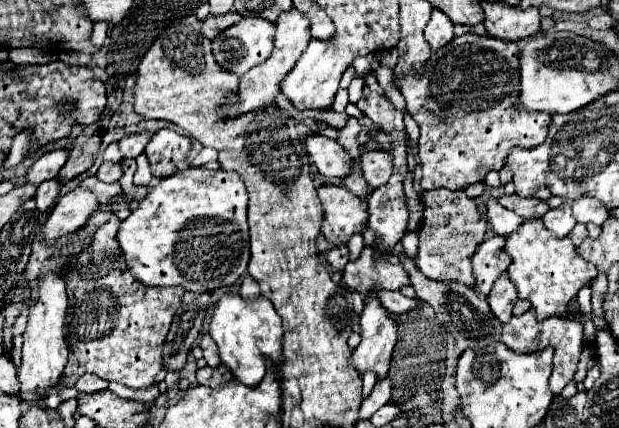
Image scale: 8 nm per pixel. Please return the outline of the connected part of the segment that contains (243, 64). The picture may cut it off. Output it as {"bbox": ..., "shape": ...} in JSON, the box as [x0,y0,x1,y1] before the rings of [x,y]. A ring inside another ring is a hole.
{"bbox":[212,16,274,76],"shape":[[[254,16],[242,18],[212,40],[212,54],[216,62],[236,76],[242,76],[252,66],[264,62],[272,48],[274,24]]]}

